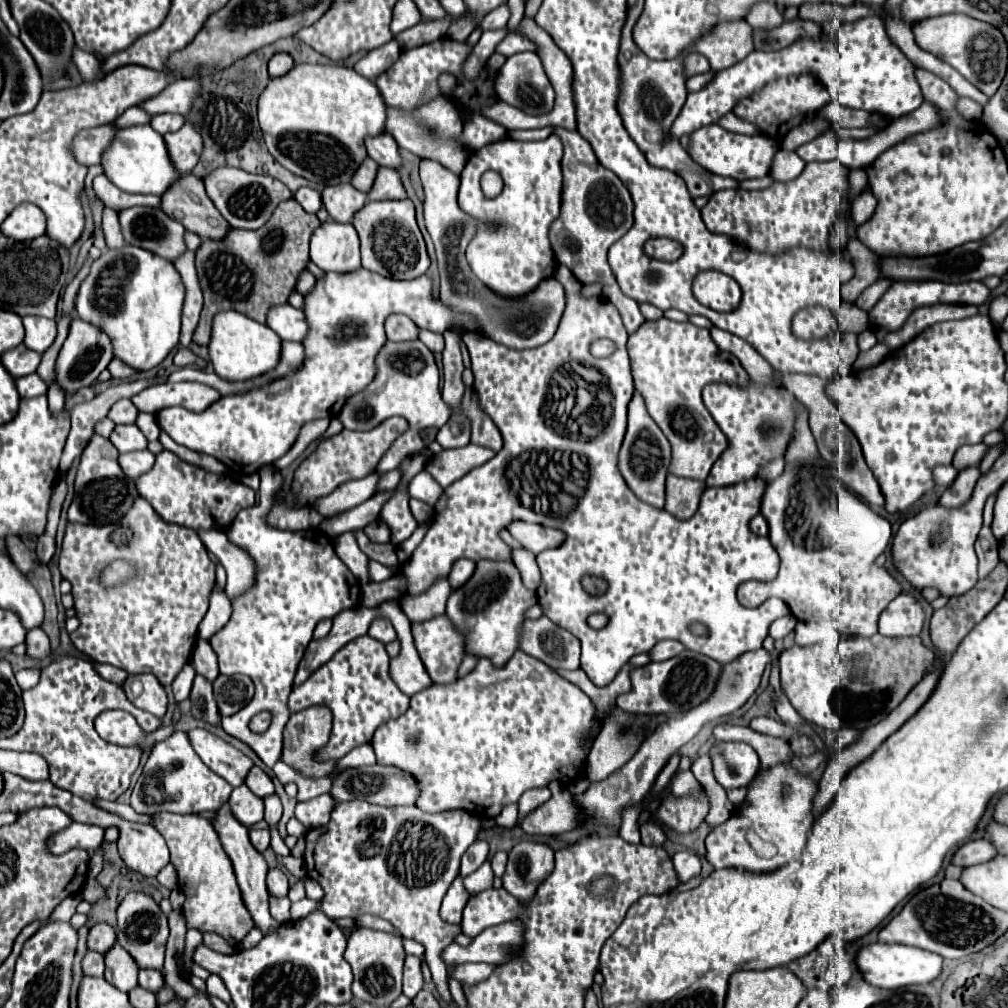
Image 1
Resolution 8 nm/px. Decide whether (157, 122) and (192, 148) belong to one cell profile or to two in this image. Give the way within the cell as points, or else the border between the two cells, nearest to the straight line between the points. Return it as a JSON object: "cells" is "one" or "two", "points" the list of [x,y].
{"cells":"two","points":[[164,136],[166,133],[178,131],[178,129],[181,129],[184,126],[185,120]]}

